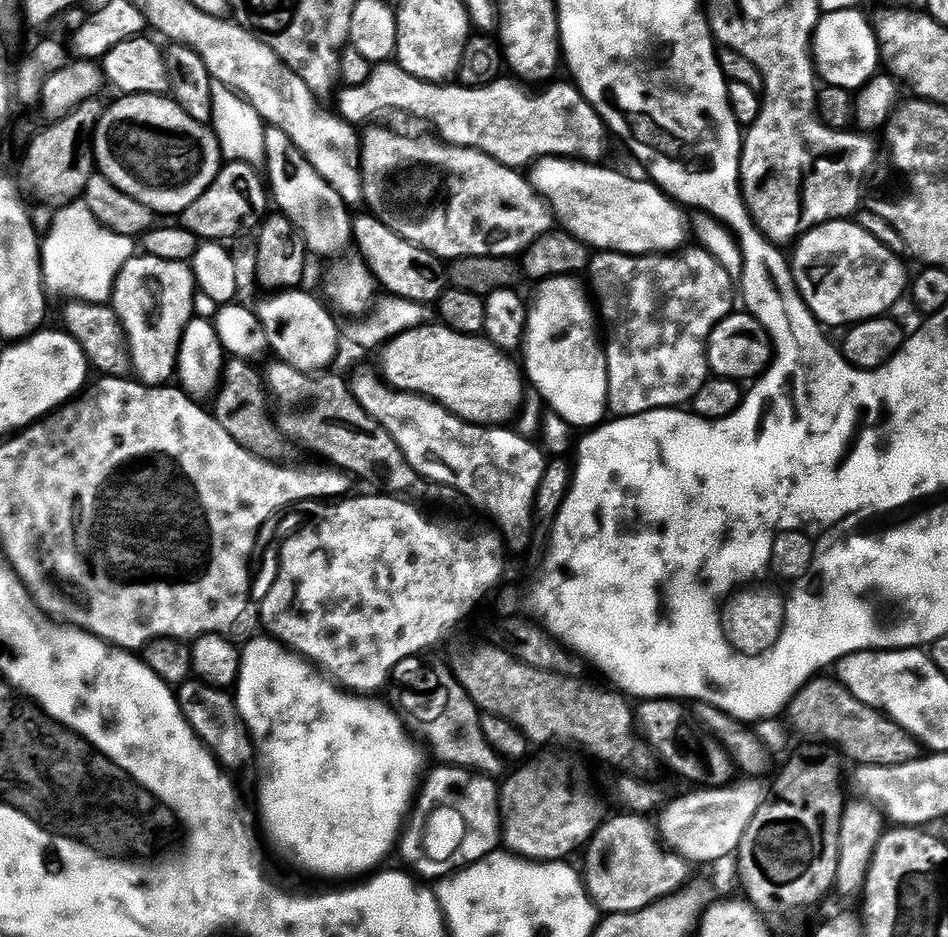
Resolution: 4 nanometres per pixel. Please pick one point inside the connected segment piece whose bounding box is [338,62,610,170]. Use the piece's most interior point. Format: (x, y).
(511, 126)

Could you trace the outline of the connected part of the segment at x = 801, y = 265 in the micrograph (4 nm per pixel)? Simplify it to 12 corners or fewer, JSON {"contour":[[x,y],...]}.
{"contour":[[851,219],[800,237],[800,297],[829,329],[909,291],[895,251]]}

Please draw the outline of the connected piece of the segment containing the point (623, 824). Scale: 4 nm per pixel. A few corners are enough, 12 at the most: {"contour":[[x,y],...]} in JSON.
{"contour":[[640,814],[605,819],[583,849],[601,913],[680,891],[690,865]]}

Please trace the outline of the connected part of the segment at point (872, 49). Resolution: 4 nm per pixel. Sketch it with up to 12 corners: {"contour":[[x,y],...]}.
{"contour":[[856,8],[821,15],[819,79],[855,93],[881,71],[876,29]]}

